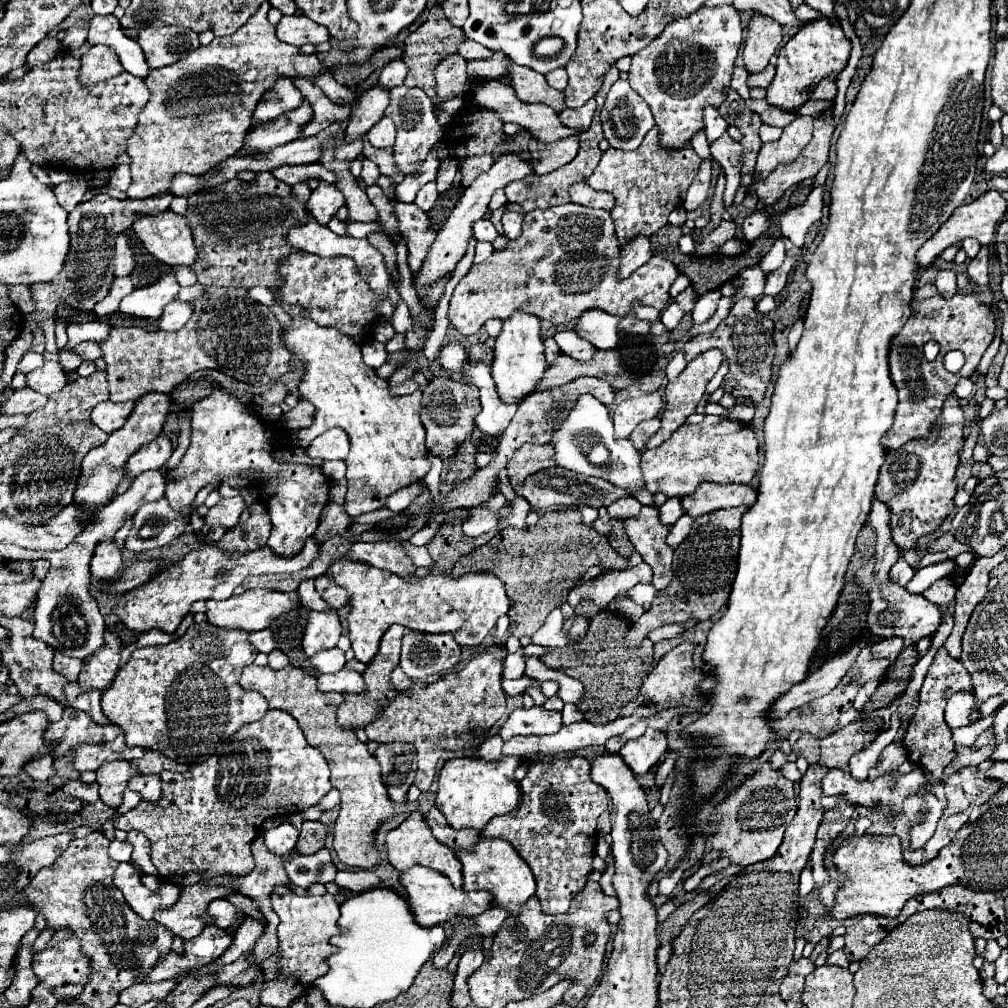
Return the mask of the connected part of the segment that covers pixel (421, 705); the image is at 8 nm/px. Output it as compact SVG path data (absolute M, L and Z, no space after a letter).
M485 653L485 655L479 655L475 659L471 659L465 669L461 669L459 673L449 673L445 675L443 679L439 679L437 683L413 683L409 695L405 693L397 693L395 701L383 711L381 719L377 723L371 723L365 733L371 741L377 741L377 743L391 743L391 741L405 741L405 743L413 743L417 753L421 755L421 763L419 763L419 769L417 769L417 775L415 775L415 785L421 789L421 791L429 791L431 789L431 783L435 779L435 773L437 773L437 763L441 759L441 753L443 751L459 751L459 749L465 749L465 747L471 747L475 755L471 757L479 757L477 755L477 747L479 745L463 745L463 739L469 743L473 741L475 737L481 737L483 733L487 733L503 715L505 715L505 693L501 689L501 661L495 659L491 653Z

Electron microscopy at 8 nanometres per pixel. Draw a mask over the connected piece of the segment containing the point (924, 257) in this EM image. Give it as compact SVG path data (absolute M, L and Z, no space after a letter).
M987 191L987 193L983 193L981 197L977 197L973 203L957 207L957 209L953 211L953 215L941 225L941 229L939 229L929 241L925 241L925 245L917 251L917 263L919 263L921 267L931 265L933 259L939 257L939 253L941 253L945 247L951 247L951 245L955 245L957 241L963 241L965 237L975 237L981 245L989 245L989 243L993 241L995 233L997 233L997 227L999 227L999 223L1001 223L1001 219L1003 219L1005 211L1007 211L1007 201L1001 197L999 191Z

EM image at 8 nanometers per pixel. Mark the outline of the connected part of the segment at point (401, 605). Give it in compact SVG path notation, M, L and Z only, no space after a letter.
M343 557L329 567L329 575L351 593L351 611L347 617L351 631L349 639L355 659L365 665L375 659L381 637L393 623L423 633L459 633L455 635L459 645L481 645L487 633L495 627L497 619L511 607L501 581L495 575L485 573L469 573L461 579L453 579L445 573L429 573L409 583L385 569L369 567Z

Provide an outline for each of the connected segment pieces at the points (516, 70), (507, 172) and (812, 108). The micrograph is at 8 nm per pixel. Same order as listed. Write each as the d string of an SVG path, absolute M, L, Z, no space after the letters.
M513 63L507 79L511 81L509 85L515 89L517 97L523 103L545 103L545 105L553 107L557 113L567 109L567 105L563 101L563 93L549 87L545 81L545 75L537 75L531 69L519 67Z
M507 153L507 155L501 155L493 167L485 173L481 173L461 195L461 199L457 201L457 205L453 207L453 211L449 213L449 217L445 219L441 231L437 233L425 261L423 261L423 267L419 269L419 273L413 277L413 287L417 291L417 297L419 297L419 305L427 311L427 313L433 313L433 309L429 307L427 299L423 299L421 295L421 289L429 289L433 283L445 279L449 273L453 273L453 269L457 267L457 263L461 261L461 257L467 253L467 243L469 239L473 237L473 223L477 219L483 219L485 213L487 213L487 205L491 201L491 195L501 189L501 187L507 187L511 181L517 181L517 179L523 179L527 177L531 171L531 165L527 161L523 161L519 155L513 155L513 153Z
M809 100L805 105L802 105L797 110L799 115L814 115L815 113L821 112L824 109L832 106L834 104L834 100L820 100L820 101L813 101Z

